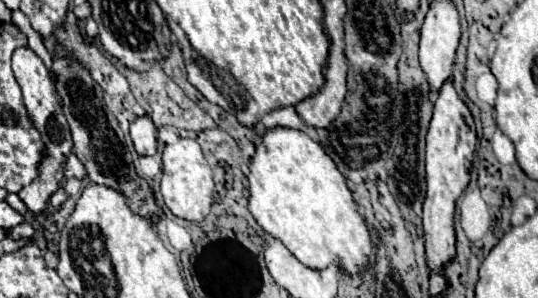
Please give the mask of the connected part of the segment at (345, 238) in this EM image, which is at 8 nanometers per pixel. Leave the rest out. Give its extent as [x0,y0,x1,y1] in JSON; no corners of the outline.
[248,127,372,273]

